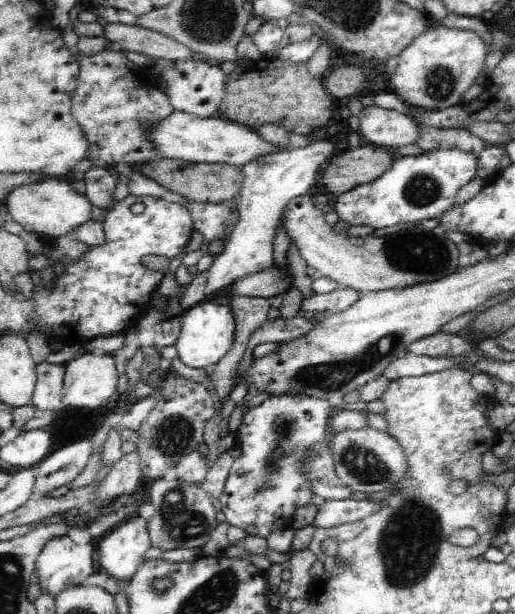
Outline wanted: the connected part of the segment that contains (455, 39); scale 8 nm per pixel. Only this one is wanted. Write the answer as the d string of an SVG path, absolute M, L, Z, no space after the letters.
M438 28L414 39L399 55L387 85L410 107L441 111L459 104L462 95L482 71L489 45L474 31Z

